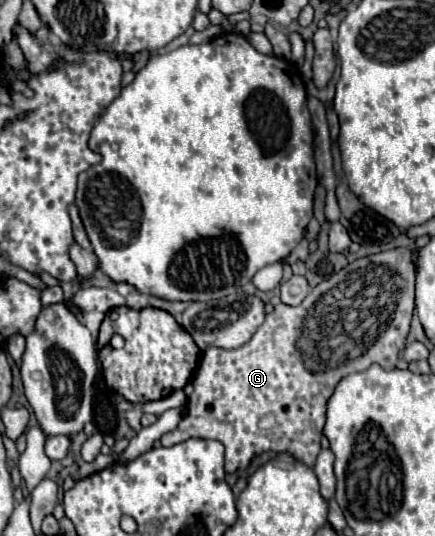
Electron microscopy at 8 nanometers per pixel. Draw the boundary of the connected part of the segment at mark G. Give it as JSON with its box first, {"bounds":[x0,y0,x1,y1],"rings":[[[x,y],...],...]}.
{"bounds":[160,247,416,473],"rings":[[[402,247],[400,249],[392,249],[392,251],[382,251],[382,253],[376,253],[376,255],[368,255],[368,257],[362,257],[362,259],[356,259],[354,263],[348,263],[340,273],[336,273],[336,275],[324,279],[320,285],[316,285],[308,293],[308,297],[302,301],[302,305],[288,307],[284,303],[278,303],[274,307],[274,311],[266,315],[264,323],[258,327],[258,331],[252,335],[252,339],[248,343],[244,343],[242,347],[230,349],[230,351],[218,349],[218,347],[208,347],[202,353],[198,371],[194,375],[194,381],[192,381],[194,391],[192,391],[192,395],[186,401],[184,415],[182,415],[182,419],[180,419],[180,423],[178,423],[178,427],[174,431],[162,435],[160,443],[164,447],[170,447],[170,445],[182,443],[182,441],[186,441],[190,437],[218,439],[226,447],[226,473],[234,473],[234,471],[246,469],[256,455],[266,453],[266,451],[274,451],[274,453],[286,453],[288,451],[294,459],[306,463],[306,467],[314,467],[314,461],[316,461],[316,457],[320,453],[320,437],[322,437],[322,427],[324,427],[326,401],[330,399],[330,395],[334,391],[334,385],[342,377],[346,377],[348,373],[364,371],[372,363],[378,363],[384,369],[394,369],[396,367],[400,349],[404,349],[404,341],[406,341],[406,335],[408,335],[408,329],[410,329],[410,317],[412,317],[412,309],[414,309],[414,271],[416,269],[414,269],[414,261],[412,261],[412,251],[410,249],[402,249]]]}

